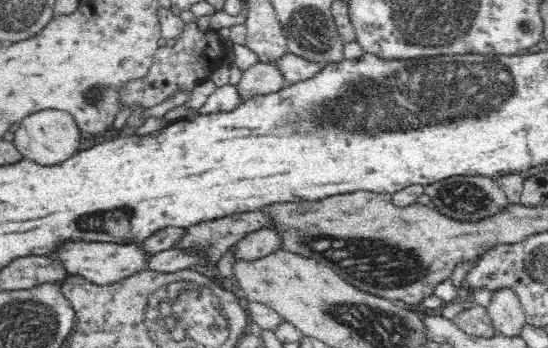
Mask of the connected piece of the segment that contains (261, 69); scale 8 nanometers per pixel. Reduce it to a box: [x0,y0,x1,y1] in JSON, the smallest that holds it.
[237,61,288,103]

